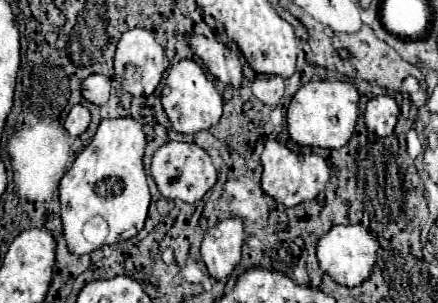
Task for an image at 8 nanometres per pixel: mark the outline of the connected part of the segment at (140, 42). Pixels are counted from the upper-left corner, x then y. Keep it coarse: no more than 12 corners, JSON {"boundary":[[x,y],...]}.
{"boundary":[[130,29],[114,57],[116,81],[134,97],[152,95],[164,47]]}

